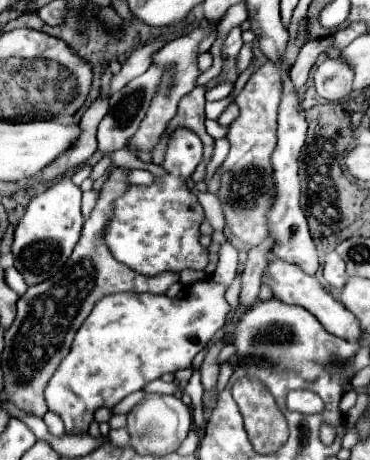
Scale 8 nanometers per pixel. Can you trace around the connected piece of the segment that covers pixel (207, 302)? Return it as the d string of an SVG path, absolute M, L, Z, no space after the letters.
M203 279L193 283L191 289L183 289L183 293L177 297L149 293L115 293L103 297L77 331L69 355L63 359L45 389L49 411L57 413L63 419L67 433L81 435L87 433L97 407L117 405L123 397L143 389L163 373L189 369L195 355L209 345L209 341L227 321L231 305L225 299L225 291L227 285L215 283L213 279Z

